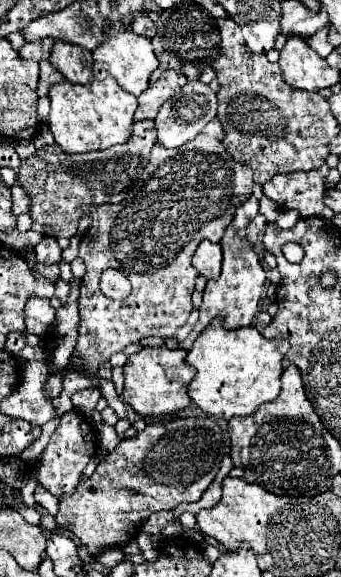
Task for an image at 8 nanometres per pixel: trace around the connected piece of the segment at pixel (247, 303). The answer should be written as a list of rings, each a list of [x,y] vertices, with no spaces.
[[[251,195],[239,207],[235,219],[227,227],[227,231],[225,231],[225,235],[221,239],[221,247],[223,247],[223,271],[221,271],[219,279],[209,279],[207,281],[205,293],[203,293],[203,303],[199,307],[199,311],[201,311],[199,321],[191,329],[191,333],[187,335],[187,339],[179,343],[181,349],[191,349],[193,343],[195,343],[195,339],[201,335],[201,331],[215,317],[223,319],[223,327],[225,329],[239,329],[239,327],[249,327],[253,323],[253,317],[261,311],[261,295],[263,295],[263,287],[265,287],[265,269],[263,269],[259,257],[255,255],[255,251],[251,249],[251,243],[247,243],[247,237],[245,237],[247,223],[257,213],[259,213],[259,201]]]

